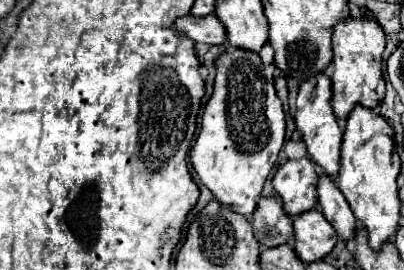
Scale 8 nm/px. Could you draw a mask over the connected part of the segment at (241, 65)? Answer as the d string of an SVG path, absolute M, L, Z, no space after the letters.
M236 49L232 55L220 55L216 61L214 95L210 97L200 133L190 149L190 161L200 181L212 191L214 199L252 219L262 187L276 165L284 145L284 107L274 91L274 65L264 67L260 57Z

